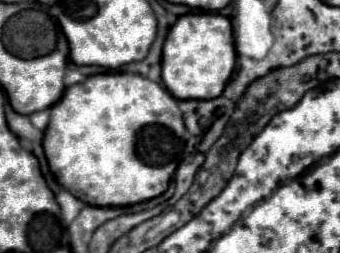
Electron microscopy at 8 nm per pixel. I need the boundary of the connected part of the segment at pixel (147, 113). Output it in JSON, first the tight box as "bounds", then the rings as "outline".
{"bounds":[44,72,186,206],"outline":[[[104,72],[104,74],[88,76],[84,82],[66,88],[62,100],[50,108],[50,124],[44,132],[44,152],[46,152],[48,166],[50,166],[52,174],[56,176],[58,184],[62,188],[66,188],[68,192],[72,192],[84,204],[90,204],[90,206],[130,206],[130,204],[152,200],[152,198],[156,198],[168,190],[168,184],[170,184],[170,180],[178,168],[178,158],[180,158],[180,154],[178,154],[178,132],[176,130],[186,130],[184,122],[182,122],[182,112],[178,108],[176,98],[160,82],[152,82],[152,80],[148,80],[140,74],[132,74],[132,72],[130,74],[128,72]]]}

